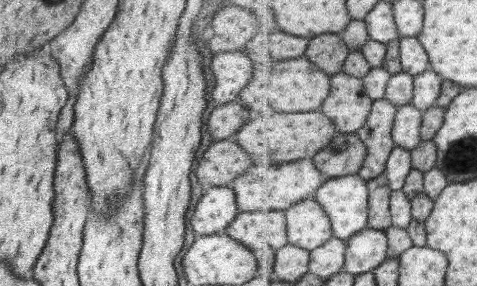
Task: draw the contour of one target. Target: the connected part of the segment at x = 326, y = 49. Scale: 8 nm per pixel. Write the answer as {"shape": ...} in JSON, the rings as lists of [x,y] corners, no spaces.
{"shape":[[[329,33],[313,39],[308,56],[322,70],[335,75],[345,70],[345,64],[352,52],[351,46],[340,33]]]}

